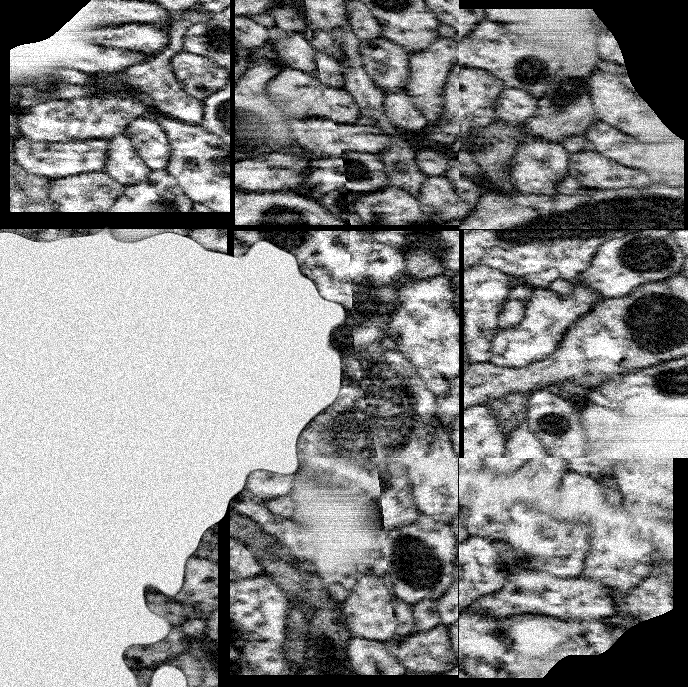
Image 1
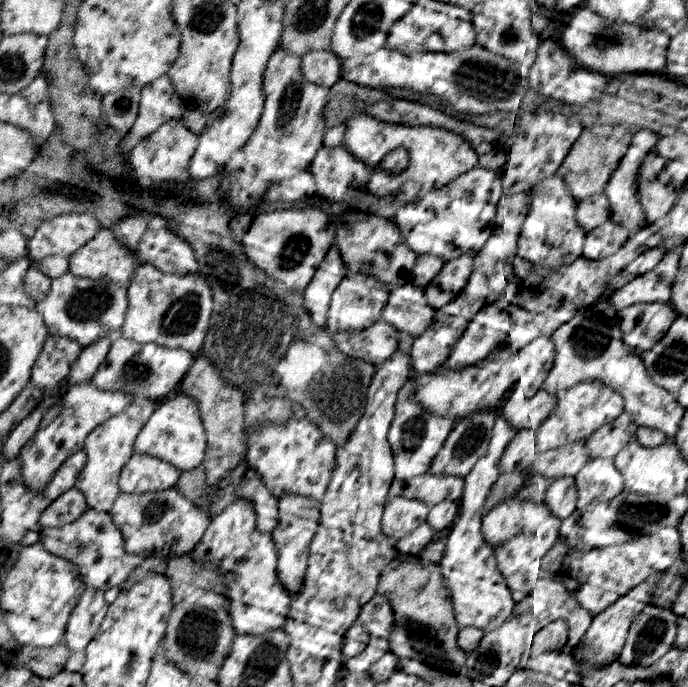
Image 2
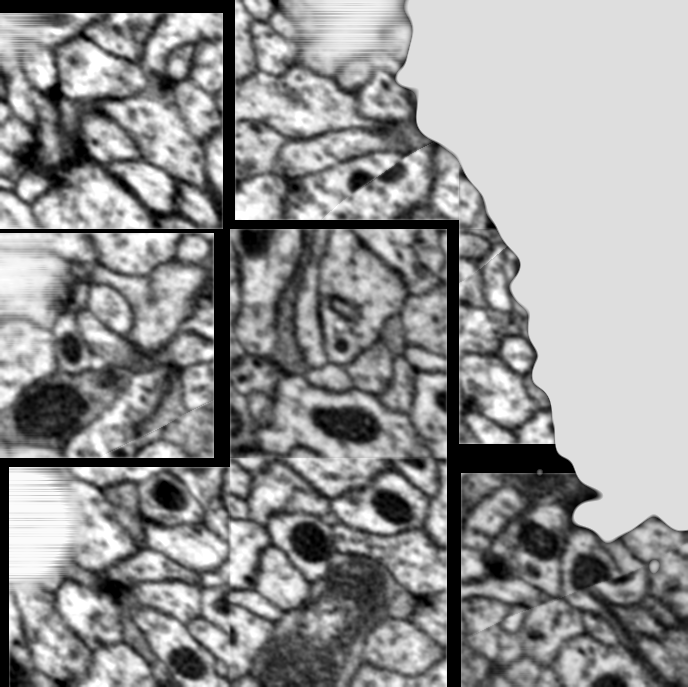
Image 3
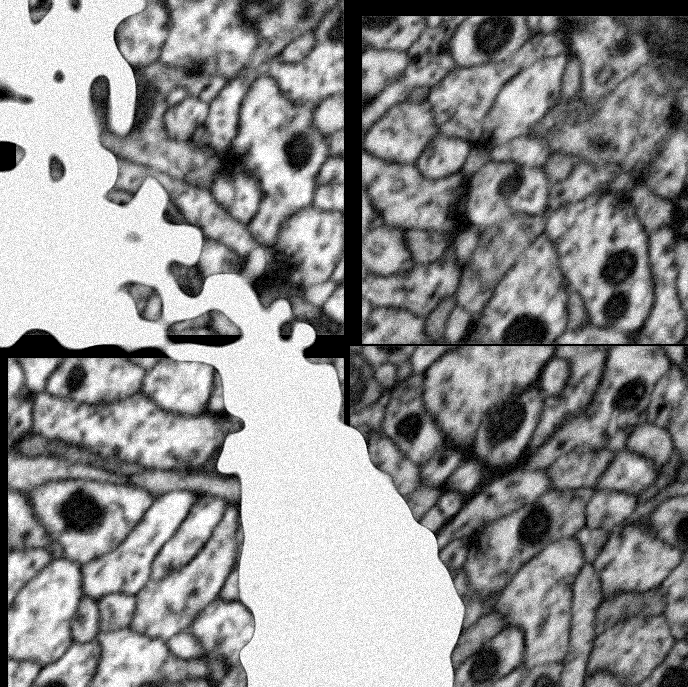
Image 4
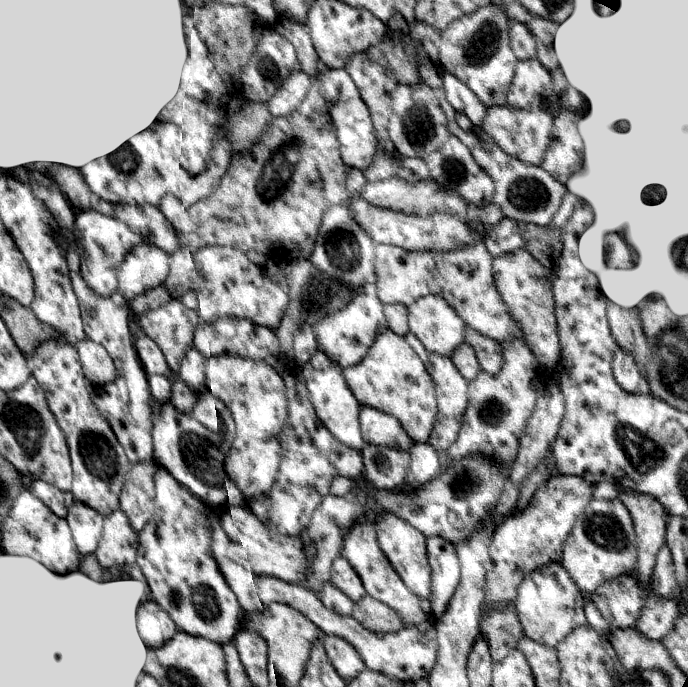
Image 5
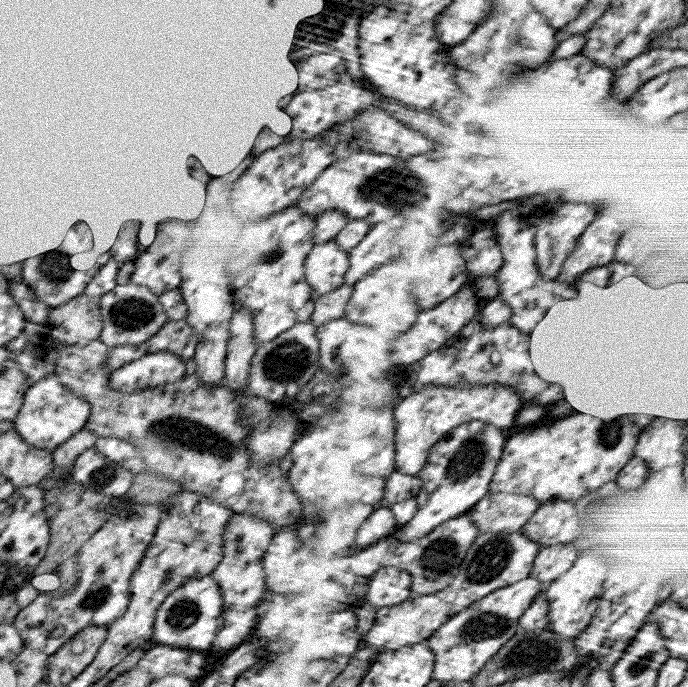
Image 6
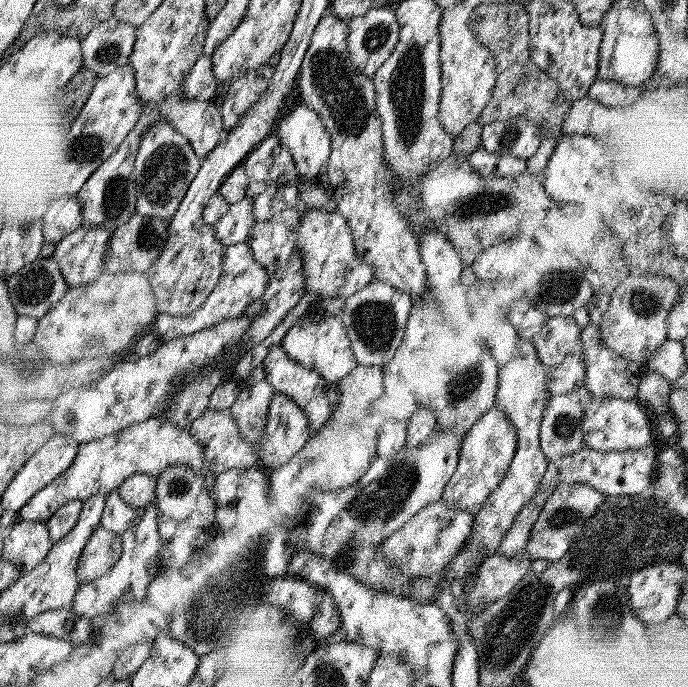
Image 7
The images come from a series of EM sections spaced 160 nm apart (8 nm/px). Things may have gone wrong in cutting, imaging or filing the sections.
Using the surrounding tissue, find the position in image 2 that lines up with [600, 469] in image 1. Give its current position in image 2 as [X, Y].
[77, 536]

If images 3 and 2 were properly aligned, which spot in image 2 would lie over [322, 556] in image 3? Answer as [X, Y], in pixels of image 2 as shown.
[367, 362]

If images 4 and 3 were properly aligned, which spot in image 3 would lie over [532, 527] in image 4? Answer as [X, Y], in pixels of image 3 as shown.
[51, 624]

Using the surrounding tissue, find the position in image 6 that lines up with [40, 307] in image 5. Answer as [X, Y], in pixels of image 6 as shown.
[348, 646]

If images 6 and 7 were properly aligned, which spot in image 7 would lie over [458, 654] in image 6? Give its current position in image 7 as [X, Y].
[108, 100]

